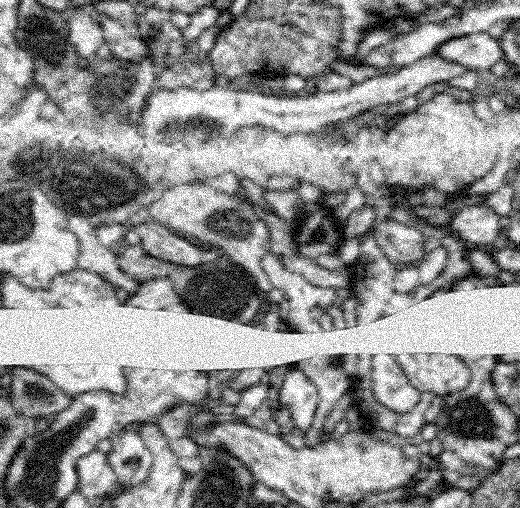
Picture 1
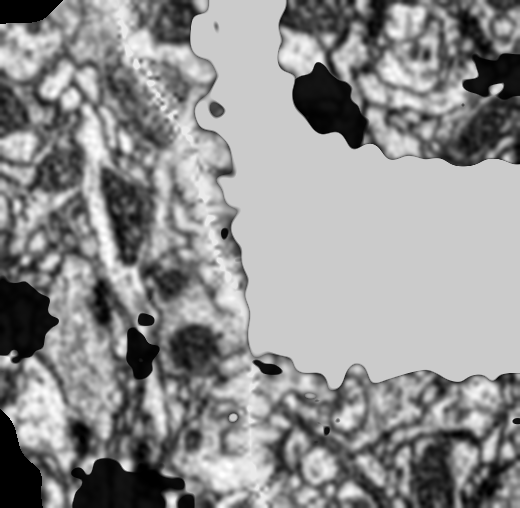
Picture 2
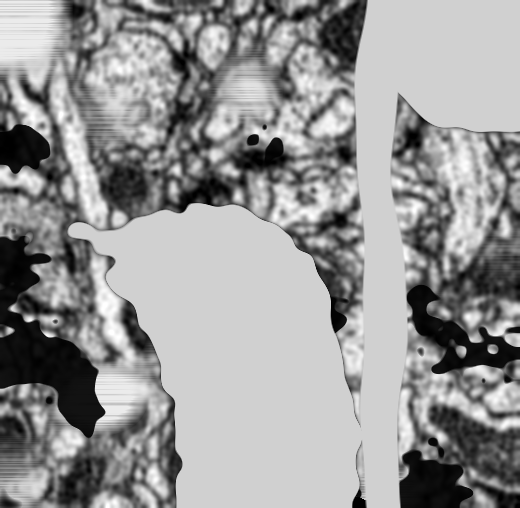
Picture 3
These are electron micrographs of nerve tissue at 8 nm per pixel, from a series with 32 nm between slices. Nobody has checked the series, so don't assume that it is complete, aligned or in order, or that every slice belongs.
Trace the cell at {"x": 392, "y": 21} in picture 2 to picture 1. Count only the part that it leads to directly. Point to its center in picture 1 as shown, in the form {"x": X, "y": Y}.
{"x": 95, "y": 479}

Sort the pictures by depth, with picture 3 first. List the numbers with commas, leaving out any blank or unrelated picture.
3, 1, 2

